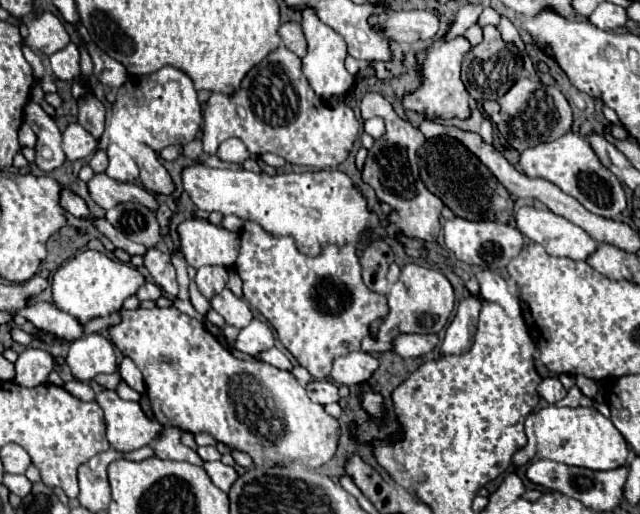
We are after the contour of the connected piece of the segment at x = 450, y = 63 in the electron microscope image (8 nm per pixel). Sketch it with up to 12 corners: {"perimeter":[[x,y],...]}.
{"perimeter":[[436,37],[418,53],[422,85],[402,97],[428,119],[468,119],[460,79],[466,37]]}

